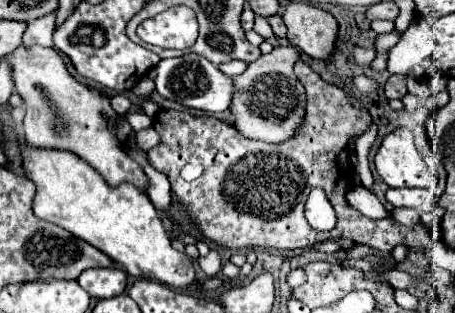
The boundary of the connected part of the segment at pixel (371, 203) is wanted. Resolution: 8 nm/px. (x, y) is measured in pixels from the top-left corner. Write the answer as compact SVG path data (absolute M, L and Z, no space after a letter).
M355 185L353 189L349 189L347 201L349 201L351 207L355 207L357 211L361 211L369 219L378 220L389 215L385 211L385 207L381 205L381 201L362 185Z

